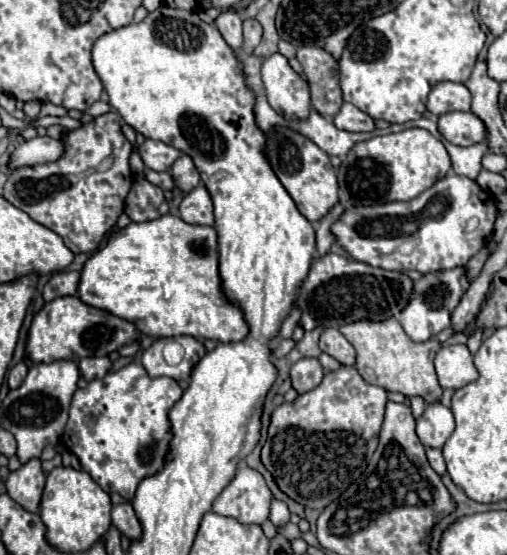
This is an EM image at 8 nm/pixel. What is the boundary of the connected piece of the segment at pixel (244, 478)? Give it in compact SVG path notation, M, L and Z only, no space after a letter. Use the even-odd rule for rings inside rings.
M240 465L236 479L214 501L212 511L224 517L234 517L244 525L262 525L270 513L272 493L256 469Z

